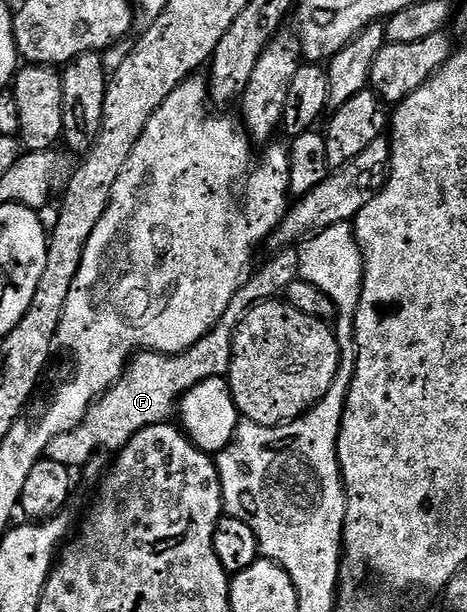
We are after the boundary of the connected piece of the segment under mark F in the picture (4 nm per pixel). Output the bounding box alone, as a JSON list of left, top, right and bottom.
[46,245,299,469]

